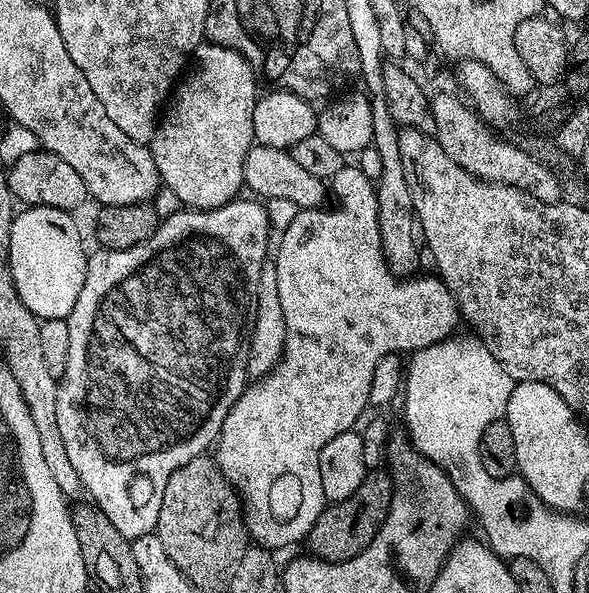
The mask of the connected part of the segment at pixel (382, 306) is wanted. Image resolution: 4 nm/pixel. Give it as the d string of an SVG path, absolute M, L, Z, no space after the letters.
M347 163L343 169L339 169L339 172L335 173L335 177L331 181L331 191L341 198L341 204L338 207L333 207L330 211L325 211L324 206L311 207L308 209L301 209L296 212L297 216L290 221L285 227L285 232L281 235L281 244L276 244L275 255L277 251L277 260L275 260L275 266L277 268L277 288L279 289L279 305L283 305L283 317L285 318L285 351L281 355L281 360L277 362L276 367L265 376L264 379L254 382L252 385L246 386L245 391L240 397L235 401L235 405L231 405L231 409L227 413L227 417L223 421L221 426L221 432L217 435L217 441L215 444L215 458L217 460L217 468L221 470L222 473L227 477L229 484L237 490L237 494L241 496L241 506L245 512L245 528L249 530L249 538L254 544L260 545L266 549L278 549L277 547L289 547L292 543L297 543L308 536L309 531L315 525L315 521L322 515L327 506L327 500L325 494L323 493L323 480L319 478L319 453L323 449L323 445L327 445L327 441L332 441L334 437L339 437L339 433L344 431L352 431L358 426L357 418L364 413L365 407L370 406L369 402L369 388L373 385L373 374L377 368L377 363L383 361L389 355L394 353L412 353L423 349L427 345L435 345L436 343L442 343L444 339L450 338L454 334L453 331L459 324L459 312L457 309L457 299L450 293L447 289L447 285L442 281L436 274L430 273L426 279L421 279L422 277L398 277L390 273L387 261L383 257L383 245L381 244L381 234L379 233L379 217L377 216L377 188L375 186L372 176L368 175L367 172L363 171L361 168L353 165L353 163Z

